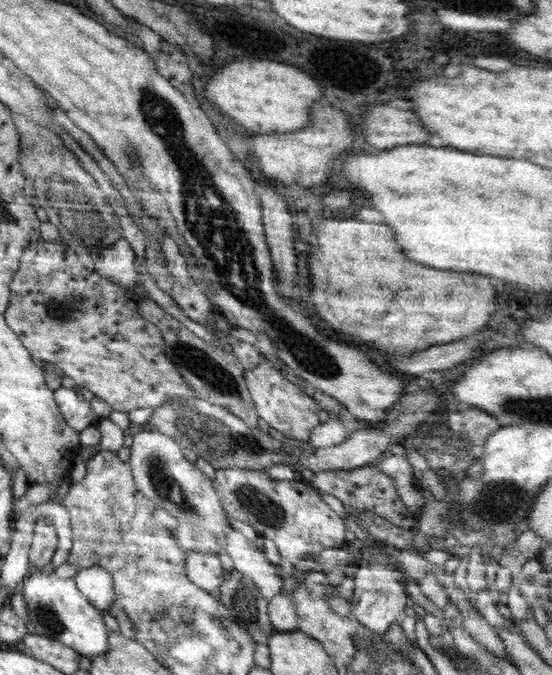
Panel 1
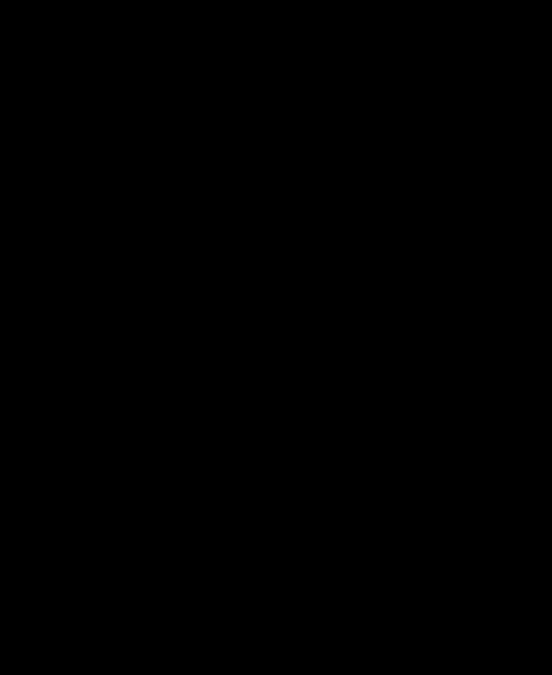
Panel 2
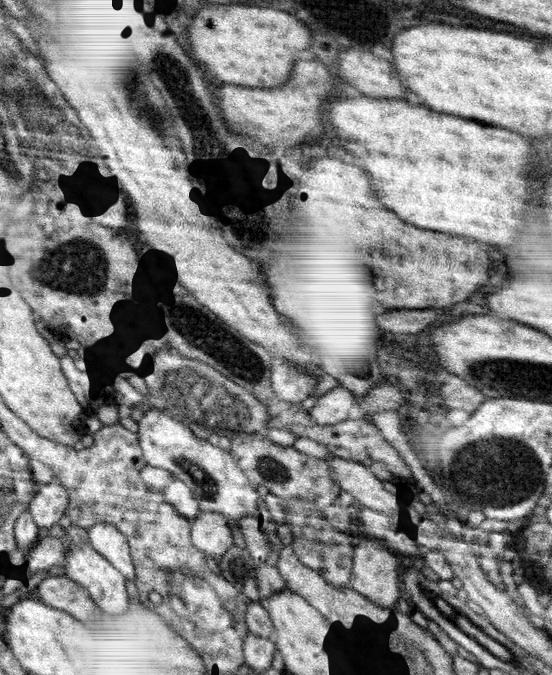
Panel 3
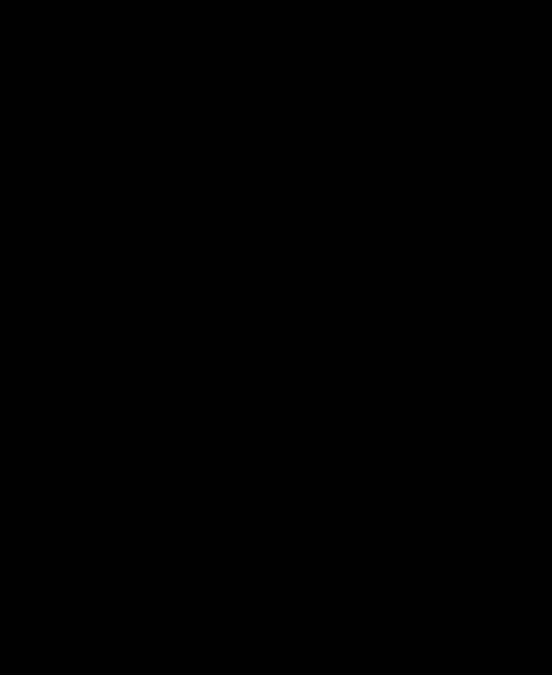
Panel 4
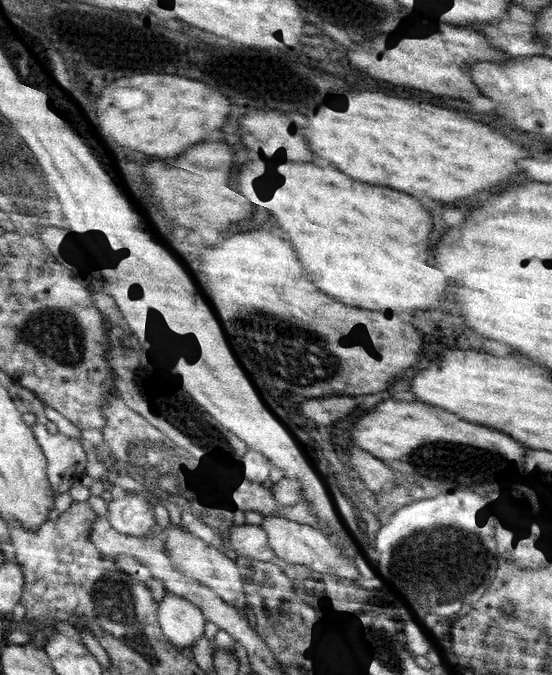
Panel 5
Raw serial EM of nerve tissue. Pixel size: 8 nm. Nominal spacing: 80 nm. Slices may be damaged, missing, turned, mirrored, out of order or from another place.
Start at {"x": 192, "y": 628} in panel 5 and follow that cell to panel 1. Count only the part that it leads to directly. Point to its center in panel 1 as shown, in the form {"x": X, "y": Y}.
{"x": 206, "y": 570}

